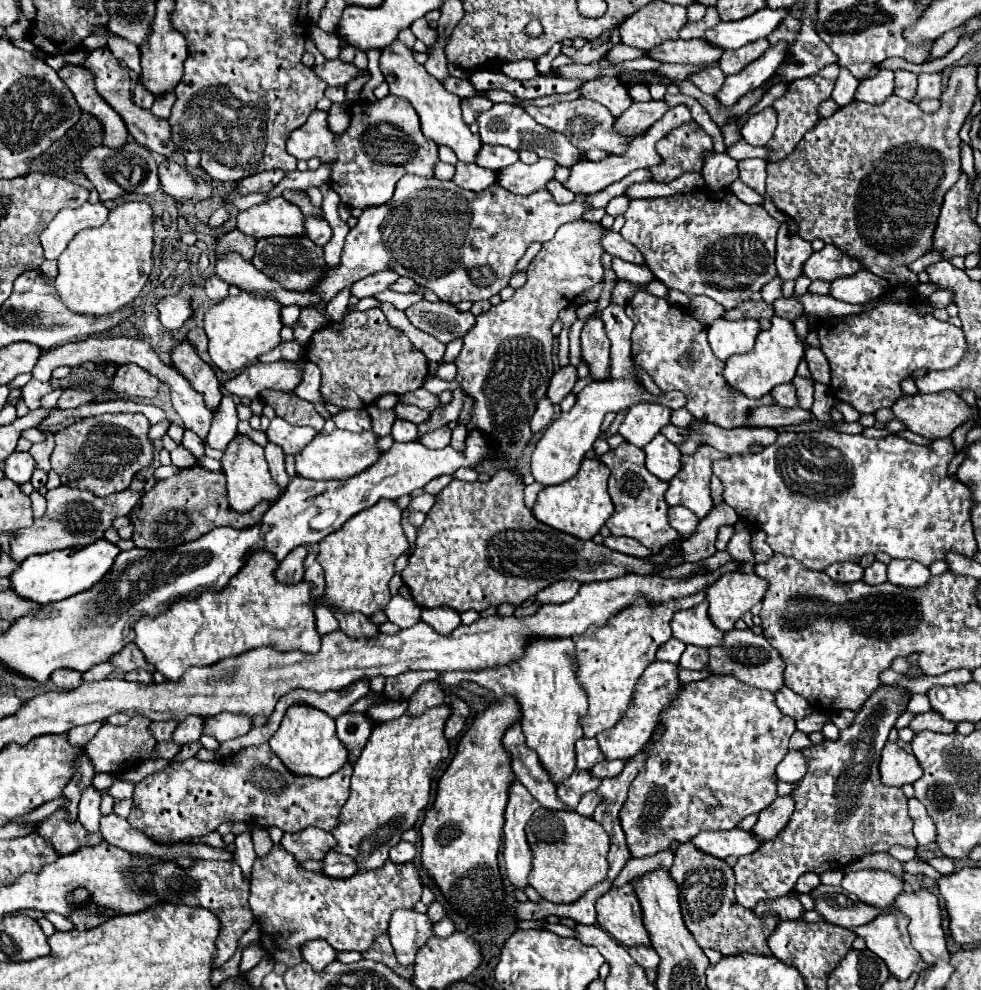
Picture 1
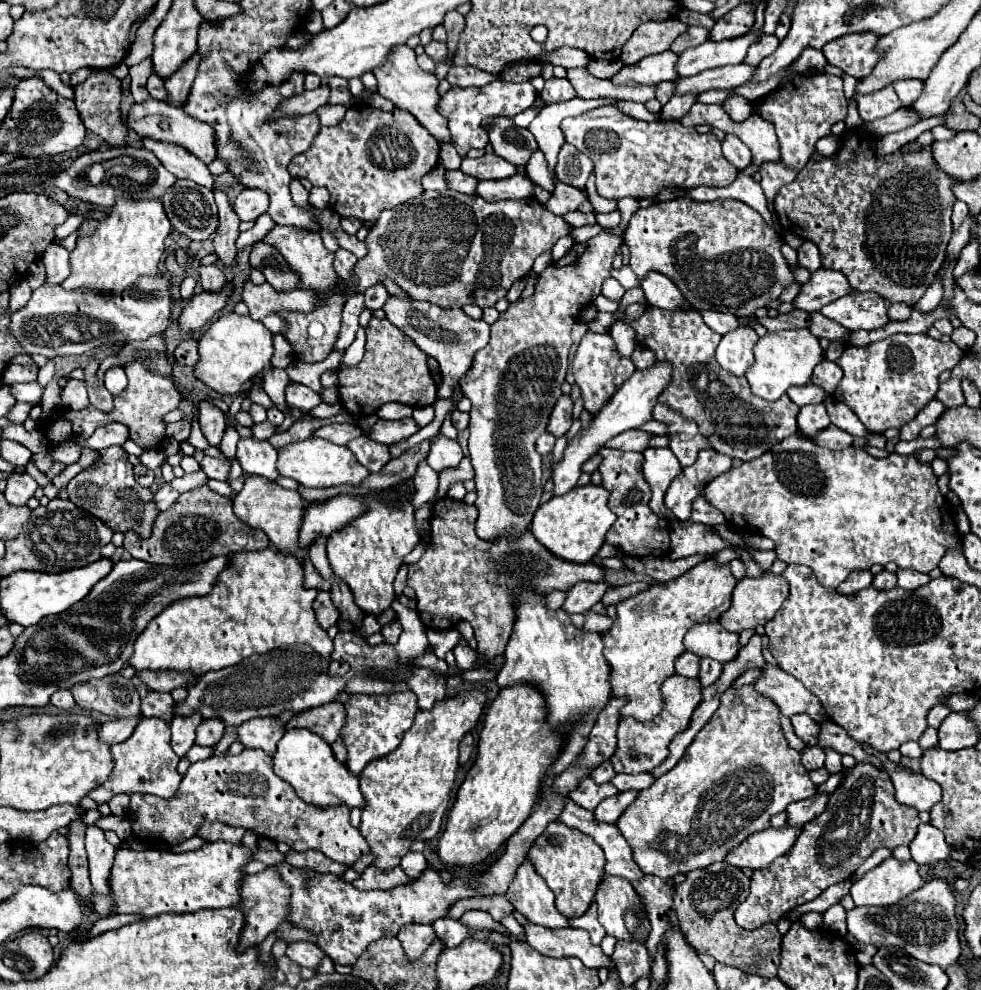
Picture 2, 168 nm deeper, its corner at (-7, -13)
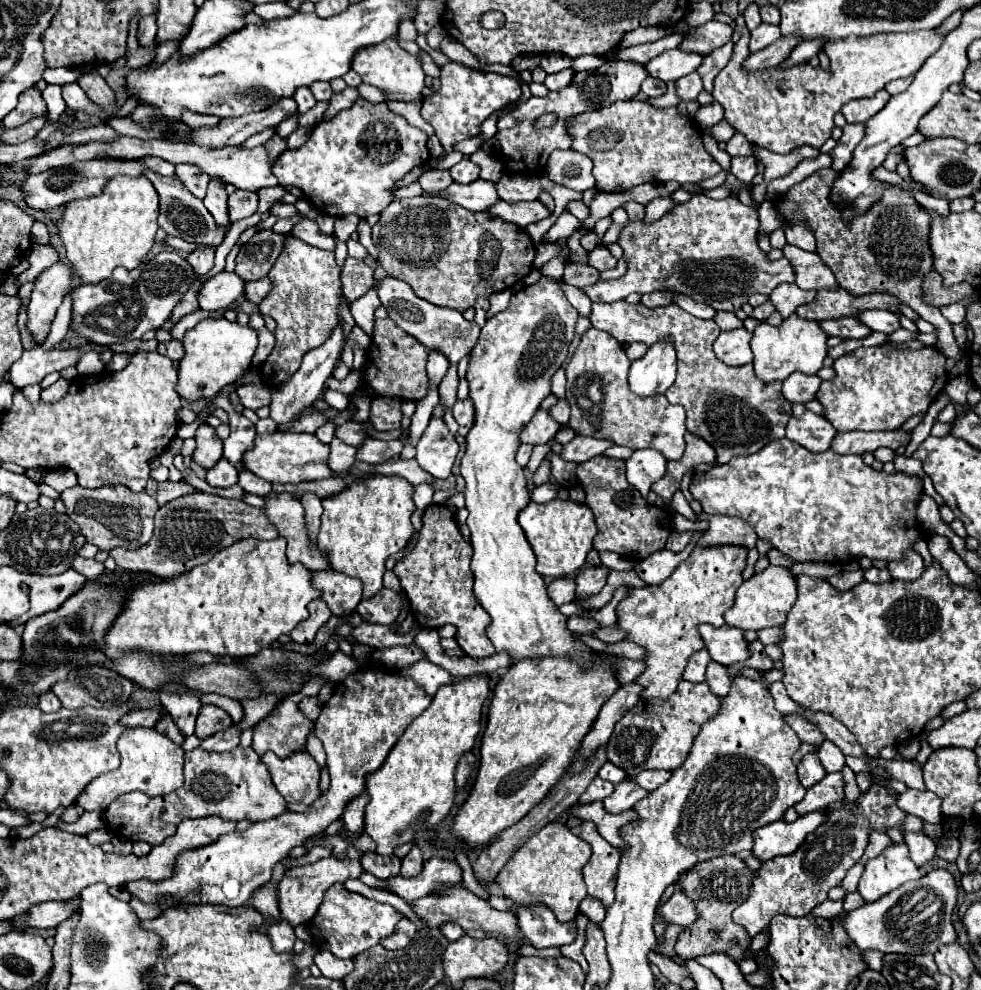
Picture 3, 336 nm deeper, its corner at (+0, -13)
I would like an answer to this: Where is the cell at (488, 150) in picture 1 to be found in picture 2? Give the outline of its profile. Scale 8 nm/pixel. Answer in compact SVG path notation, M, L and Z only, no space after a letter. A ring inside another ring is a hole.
M485 154L477 160L463 158L461 170L465 174L471 174L477 180L501 180L501 178L509 178L517 172L517 168L513 164L505 162L503 158L499 158L495 154Z

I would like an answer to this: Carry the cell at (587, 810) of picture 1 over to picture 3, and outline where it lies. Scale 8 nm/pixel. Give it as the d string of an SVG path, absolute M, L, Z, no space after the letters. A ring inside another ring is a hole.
M622 780L620 784L616 784L616 790L612 796L604 798L604 810L612 812L612 814L620 814L624 810L630 810L640 798L644 798L648 792L644 788L640 788L638 784L630 782L630 780Z

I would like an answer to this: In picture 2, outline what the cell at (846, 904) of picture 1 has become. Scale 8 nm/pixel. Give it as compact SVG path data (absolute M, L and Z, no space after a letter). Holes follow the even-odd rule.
M935 878L923 884L913 894L905 896L893 906L857 906L847 912L847 932L863 944L873 946L899 946L913 958L939 964L947 968L947 964L955 964L961 954L959 944L959 922L955 916L955 894L951 884L945 878Z

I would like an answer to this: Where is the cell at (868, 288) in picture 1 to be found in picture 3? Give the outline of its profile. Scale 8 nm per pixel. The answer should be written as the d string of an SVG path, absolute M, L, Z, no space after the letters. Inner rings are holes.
M866 310L866 314L856 314L856 318L860 322L864 322L864 326L878 330L878 332L884 332L884 334L890 334L890 332L900 328L898 316L888 312L888 310Z

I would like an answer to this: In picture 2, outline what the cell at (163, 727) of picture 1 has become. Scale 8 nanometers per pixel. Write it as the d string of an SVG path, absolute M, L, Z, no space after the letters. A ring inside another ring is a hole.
M193 712L189 716L175 714L175 718L171 720L171 732L173 732L171 746L179 758L183 758L187 750L195 744L195 728L201 724L201 720L203 716L199 712Z

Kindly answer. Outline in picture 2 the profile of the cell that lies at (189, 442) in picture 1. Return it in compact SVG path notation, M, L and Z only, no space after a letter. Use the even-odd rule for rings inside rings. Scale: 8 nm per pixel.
M205 456L203 462L201 462L201 468L203 468L203 472L209 478L227 482L229 474L231 474L231 460L221 460L221 458L209 458L209 456Z

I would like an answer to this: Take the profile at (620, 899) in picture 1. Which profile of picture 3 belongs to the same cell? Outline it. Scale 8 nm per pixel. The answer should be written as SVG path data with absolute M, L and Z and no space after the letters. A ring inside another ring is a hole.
M582 822L580 838L592 846L592 858L584 866L584 882L588 886L588 896L600 900L608 908L614 902L614 884L620 862L620 850L608 844L596 832L596 824L592 822Z

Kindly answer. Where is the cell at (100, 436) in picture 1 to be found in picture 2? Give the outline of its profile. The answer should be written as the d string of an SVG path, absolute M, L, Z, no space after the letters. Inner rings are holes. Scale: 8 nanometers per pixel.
M111 446L101 450L101 460L95 464L95 468L79 472L69 482L67 490L69 490L69 500L75 506L105 522L113 532L133 530L135 534L139 534L139 538L151 536L151 526L159 514L159 508L155 506L153 492L137 484L133 476L133 466L127 462L127 452L121 446Z

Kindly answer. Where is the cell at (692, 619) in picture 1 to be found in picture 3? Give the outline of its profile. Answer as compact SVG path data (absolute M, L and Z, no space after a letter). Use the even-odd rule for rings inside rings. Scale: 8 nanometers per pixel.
M700 624L698 632L702 636L704 648L708 650L710 658L722 666L730 666L736 662L744 662L748 658L748 644L744 642L742 630L732 626L712 626Z

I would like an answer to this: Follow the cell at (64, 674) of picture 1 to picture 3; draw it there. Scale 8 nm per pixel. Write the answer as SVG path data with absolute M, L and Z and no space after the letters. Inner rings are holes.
M46 692L46 694L42 694L42 696L38 698L38 708L40 708L42 712L56 712L56 710L62 708L62 704L60 704L60 700L56 698L56 694Z

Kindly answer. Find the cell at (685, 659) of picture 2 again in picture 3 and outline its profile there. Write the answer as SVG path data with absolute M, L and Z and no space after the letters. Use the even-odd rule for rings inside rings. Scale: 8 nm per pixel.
M698 650L696 654L692 654L692 658L688 658L688 666L686 666L682 678L690 680L690 682L704 682L704 670L706 670L708 662L710 662L708 652Z

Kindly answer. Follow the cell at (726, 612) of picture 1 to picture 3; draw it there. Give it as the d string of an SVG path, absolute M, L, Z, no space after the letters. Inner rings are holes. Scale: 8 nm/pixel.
M768 566L764 572L754 574L744 580L736 592L734 606L724 614L728 626L736 626L740 630L762 630L768 626L780 626L786 620L788 610L796 600L796 580L794 576L780 566Z

